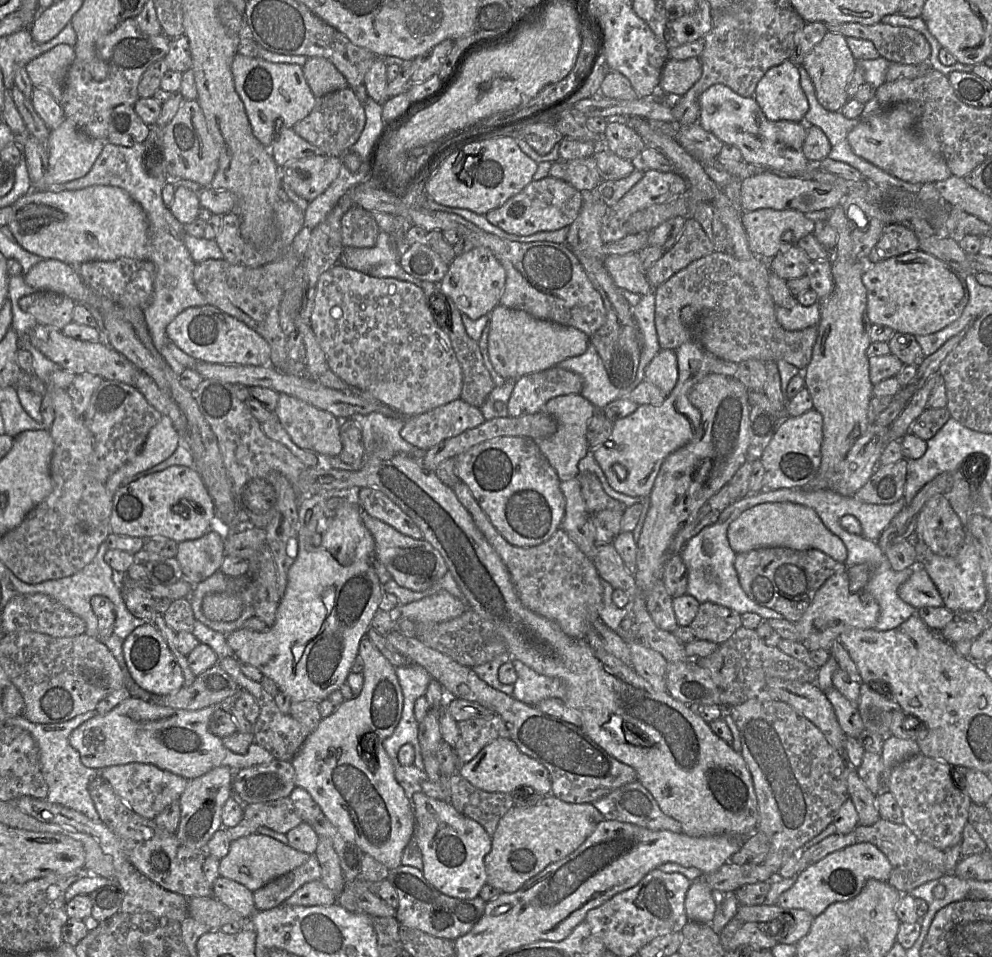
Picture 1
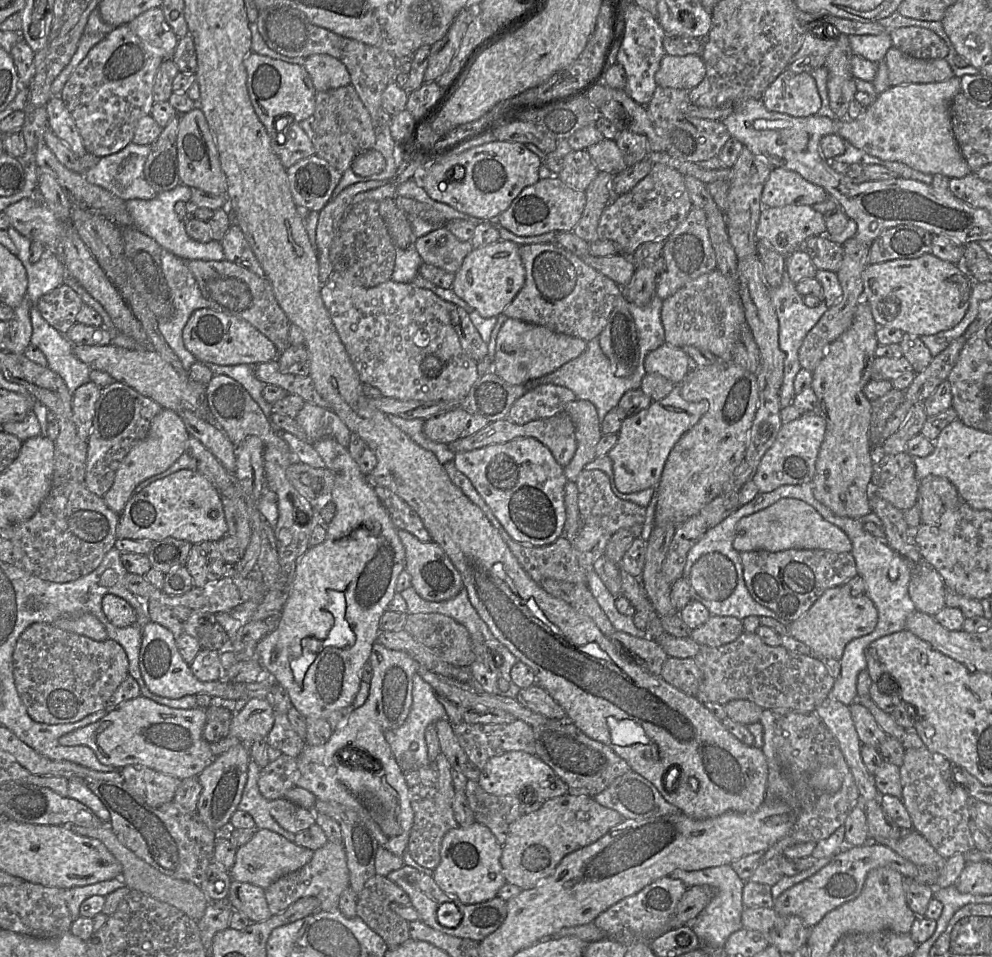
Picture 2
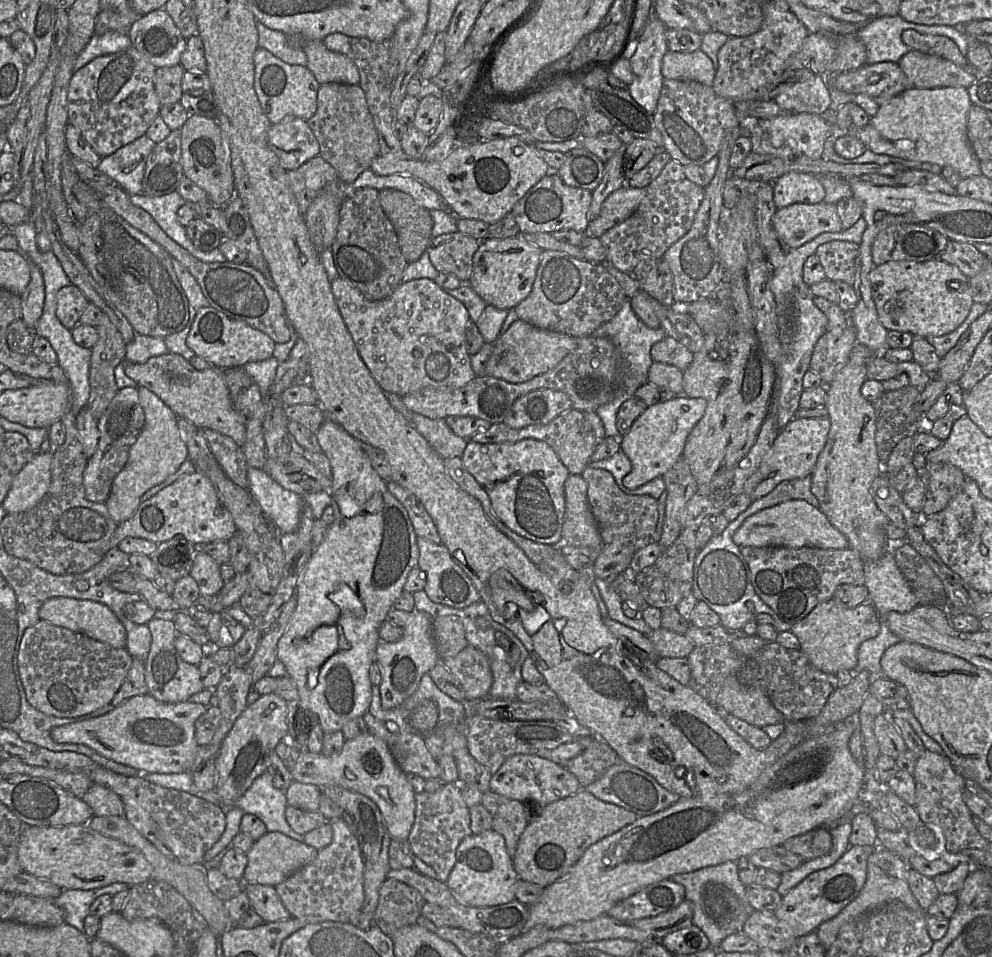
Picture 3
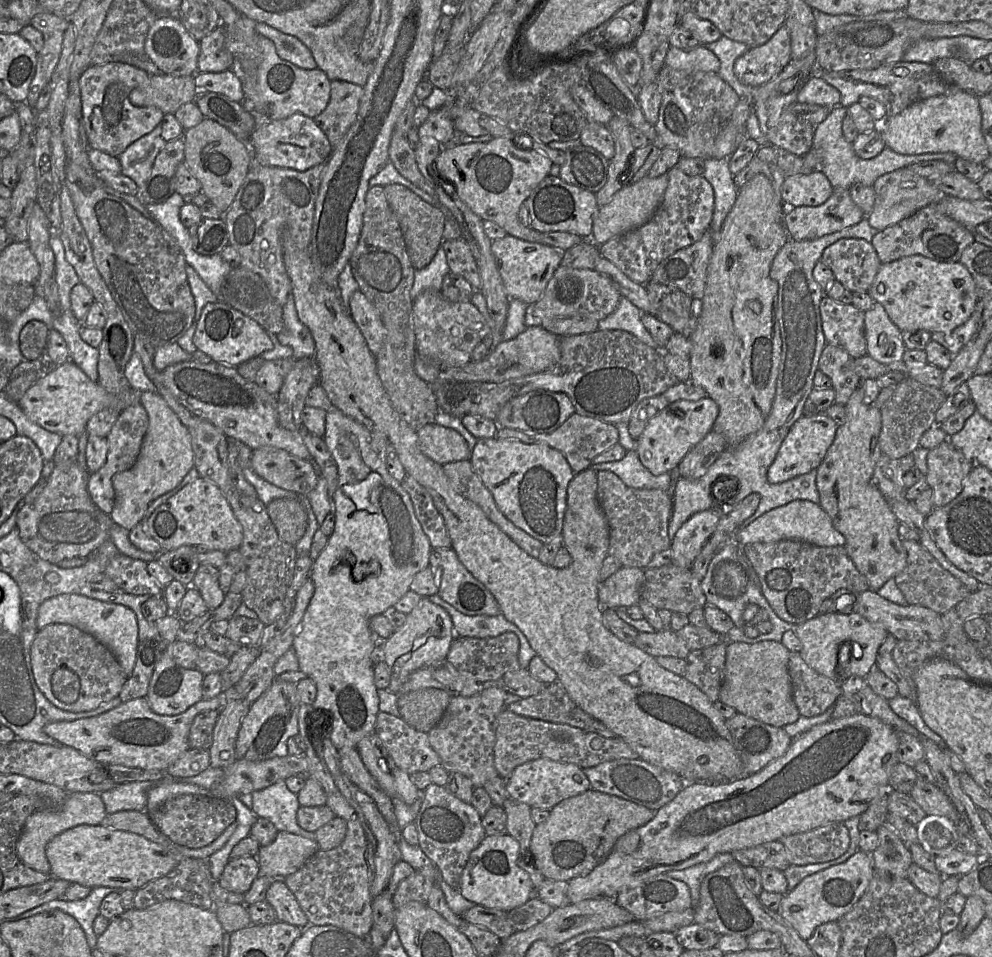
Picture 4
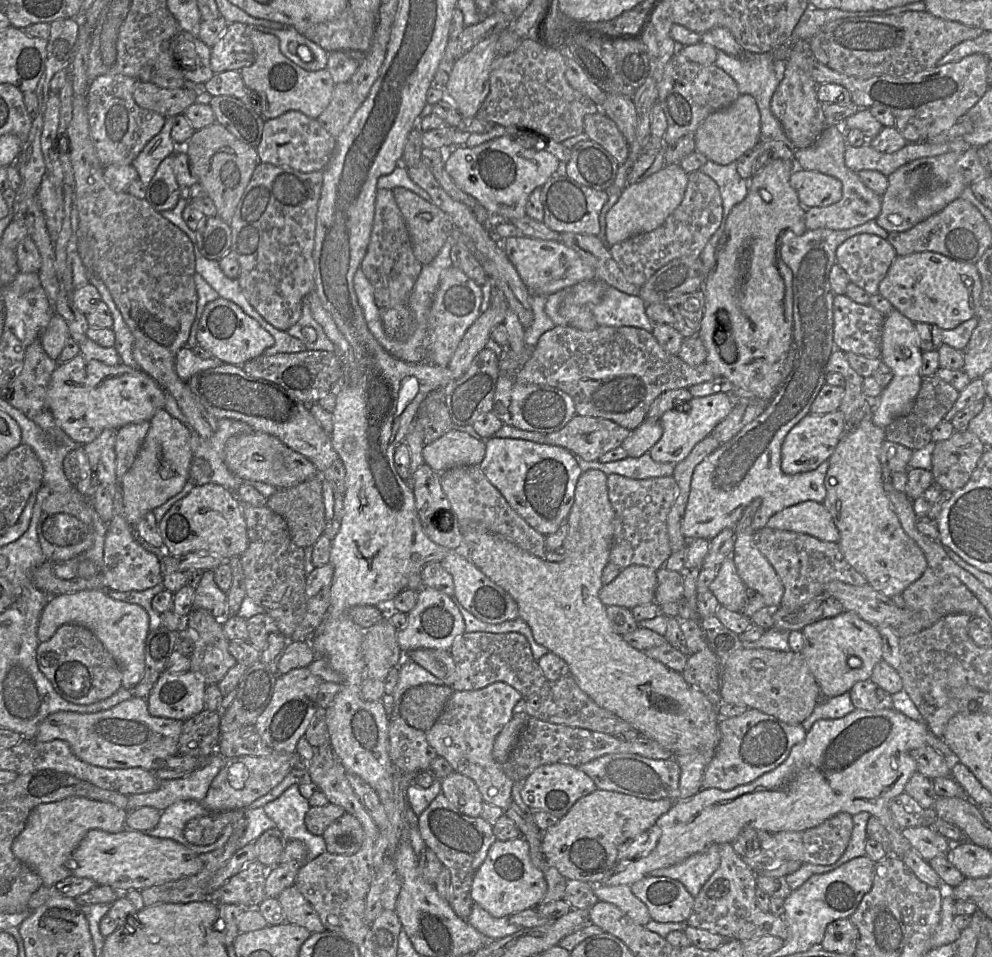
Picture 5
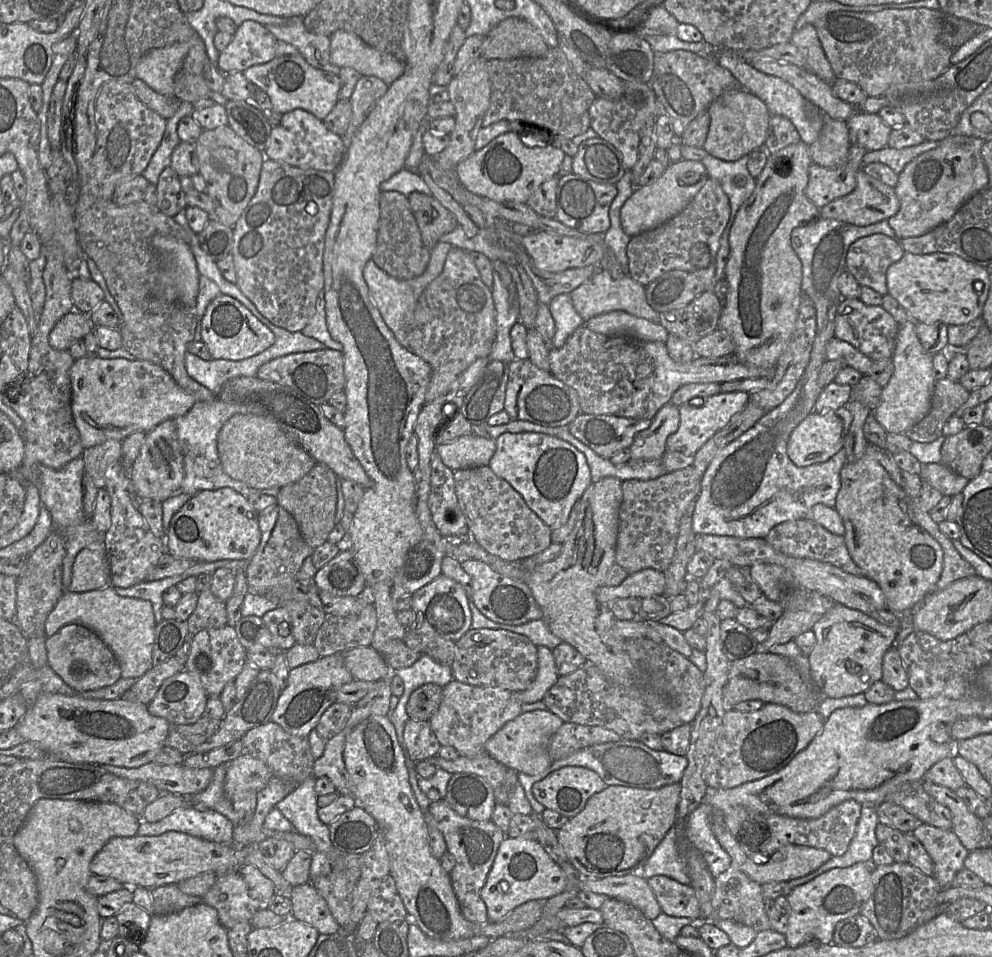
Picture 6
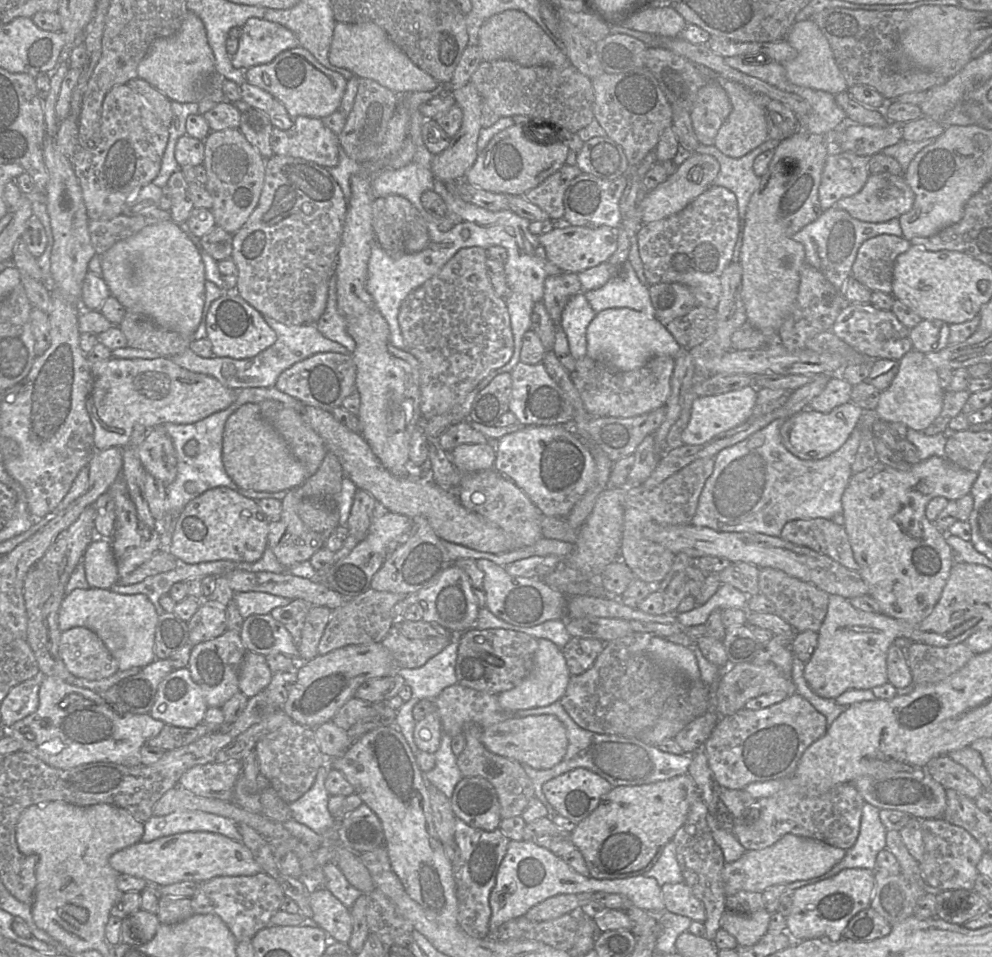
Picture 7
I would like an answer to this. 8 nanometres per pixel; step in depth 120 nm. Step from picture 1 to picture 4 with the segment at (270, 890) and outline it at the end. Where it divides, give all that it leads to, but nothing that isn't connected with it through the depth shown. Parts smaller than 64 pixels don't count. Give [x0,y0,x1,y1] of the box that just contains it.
[284,794,374,938]

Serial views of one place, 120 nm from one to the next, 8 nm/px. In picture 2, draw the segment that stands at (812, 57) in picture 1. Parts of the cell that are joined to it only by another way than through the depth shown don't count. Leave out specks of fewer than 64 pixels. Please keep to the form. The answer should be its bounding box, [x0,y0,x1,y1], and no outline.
[824,34,857,119]

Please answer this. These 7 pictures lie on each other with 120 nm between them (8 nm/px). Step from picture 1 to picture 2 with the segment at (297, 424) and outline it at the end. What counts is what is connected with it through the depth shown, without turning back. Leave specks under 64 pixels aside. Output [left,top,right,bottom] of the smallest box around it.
[295,402,351,447]

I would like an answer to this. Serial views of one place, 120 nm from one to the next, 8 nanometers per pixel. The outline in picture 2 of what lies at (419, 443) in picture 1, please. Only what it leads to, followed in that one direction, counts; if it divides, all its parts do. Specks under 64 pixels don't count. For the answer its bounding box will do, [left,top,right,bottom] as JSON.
[423,408,490,444]

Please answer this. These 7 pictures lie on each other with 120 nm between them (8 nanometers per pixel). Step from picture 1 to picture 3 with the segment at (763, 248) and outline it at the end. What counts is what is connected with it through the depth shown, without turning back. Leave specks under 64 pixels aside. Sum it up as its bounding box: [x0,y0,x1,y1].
[771,203,843,249]

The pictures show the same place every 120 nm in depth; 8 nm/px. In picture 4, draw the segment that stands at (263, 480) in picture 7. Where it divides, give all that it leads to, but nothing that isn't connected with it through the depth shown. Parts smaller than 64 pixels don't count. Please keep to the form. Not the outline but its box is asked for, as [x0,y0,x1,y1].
[251,447,319,496]

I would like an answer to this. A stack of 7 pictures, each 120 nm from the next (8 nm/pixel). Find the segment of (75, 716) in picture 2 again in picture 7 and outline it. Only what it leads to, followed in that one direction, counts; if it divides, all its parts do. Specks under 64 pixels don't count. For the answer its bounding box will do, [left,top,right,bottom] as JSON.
[59,627,118,680]

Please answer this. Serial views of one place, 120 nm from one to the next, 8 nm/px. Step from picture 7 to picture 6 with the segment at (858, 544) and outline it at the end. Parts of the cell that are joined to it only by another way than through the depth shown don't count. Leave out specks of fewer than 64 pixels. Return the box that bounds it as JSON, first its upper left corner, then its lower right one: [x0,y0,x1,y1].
[834,443,969,614]

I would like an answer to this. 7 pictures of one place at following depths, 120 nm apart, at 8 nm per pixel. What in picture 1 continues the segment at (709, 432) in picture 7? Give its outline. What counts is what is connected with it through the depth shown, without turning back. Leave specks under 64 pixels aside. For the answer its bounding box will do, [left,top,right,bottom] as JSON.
[591,341,717,499]

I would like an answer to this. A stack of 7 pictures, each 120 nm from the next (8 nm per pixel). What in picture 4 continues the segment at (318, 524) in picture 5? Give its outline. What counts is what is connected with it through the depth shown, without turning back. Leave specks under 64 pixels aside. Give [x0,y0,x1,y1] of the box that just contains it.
[267,498,308,545]

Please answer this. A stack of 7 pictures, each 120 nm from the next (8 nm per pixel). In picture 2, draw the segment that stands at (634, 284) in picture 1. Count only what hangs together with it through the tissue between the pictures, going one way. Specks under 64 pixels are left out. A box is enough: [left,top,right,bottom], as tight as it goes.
[580,254,636,288]

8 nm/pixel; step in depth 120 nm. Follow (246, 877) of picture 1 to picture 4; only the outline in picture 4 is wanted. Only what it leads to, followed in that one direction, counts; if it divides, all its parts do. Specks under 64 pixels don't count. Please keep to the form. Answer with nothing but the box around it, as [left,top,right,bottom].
[256,832,318,879]

